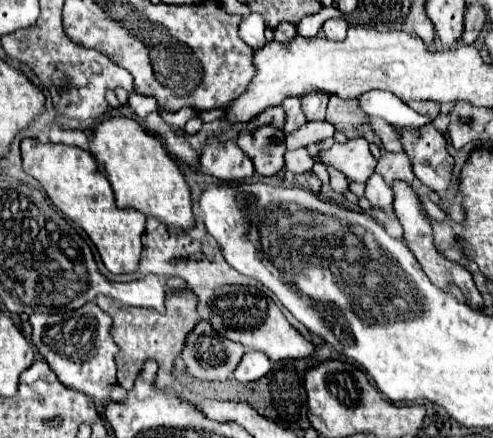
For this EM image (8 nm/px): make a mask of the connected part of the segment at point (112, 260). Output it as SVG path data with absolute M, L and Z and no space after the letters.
M23 139L21 157L23 157L23 171L35 177L49 195L49 199L89 235L105 267L111 273L121 275L137 271L143 249L141 235L145 231L145 215L139 211L119 209L115 205L113 189L105 179L105 175L99 171L89 151L63 143L41 145L39 139Z

